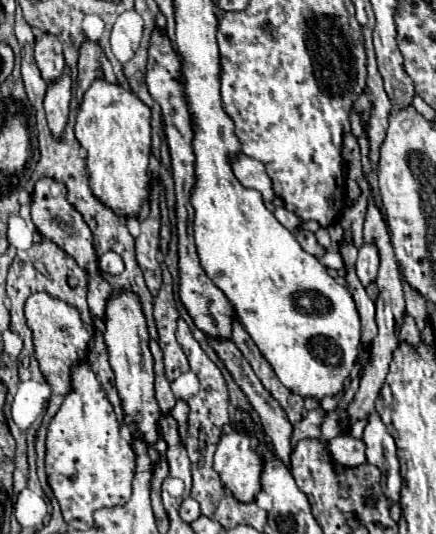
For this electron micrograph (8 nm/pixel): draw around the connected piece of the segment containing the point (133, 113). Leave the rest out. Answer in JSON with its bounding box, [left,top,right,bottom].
[75,78,149,218]

